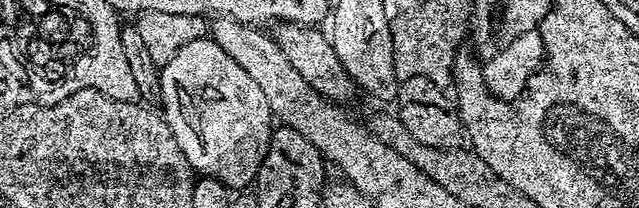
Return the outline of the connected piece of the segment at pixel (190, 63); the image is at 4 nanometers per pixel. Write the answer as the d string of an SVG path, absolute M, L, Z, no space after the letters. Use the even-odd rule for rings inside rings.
M212 37L188 39L183 48L160 67L159 98L165 101L163 117L175 140L179 140L179 148L183 148L183 156L187 156L192 170L206 178L217 178L230 188L248 187L245 185L256 179L257 169L269 146L269 137L275 129L275 119L259 84L255 84L255 80L251 80L251 76L247 76L247 72L243 72Z

